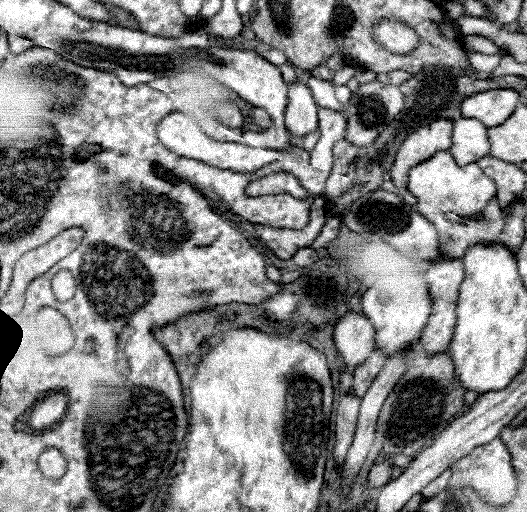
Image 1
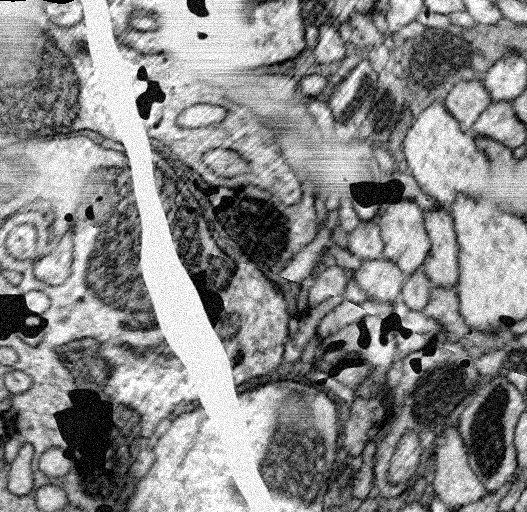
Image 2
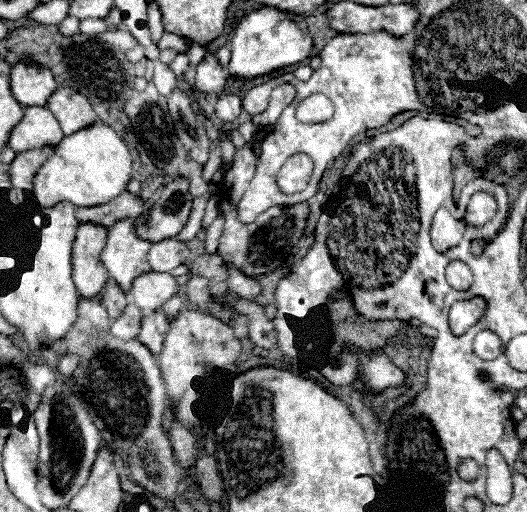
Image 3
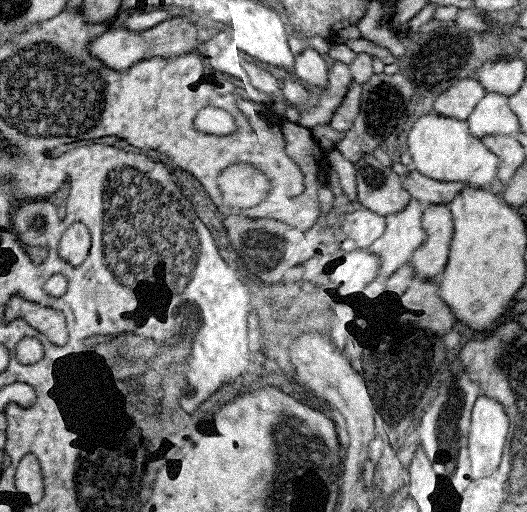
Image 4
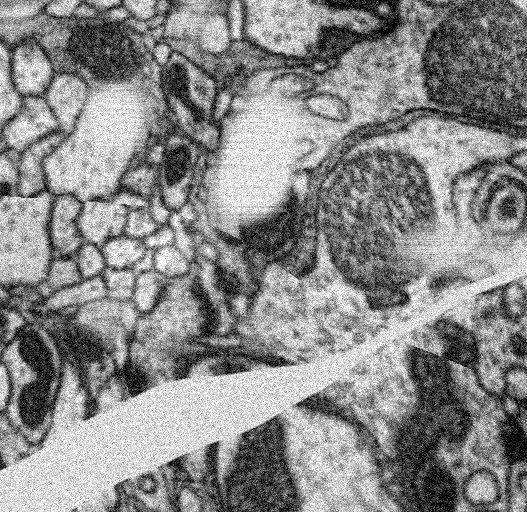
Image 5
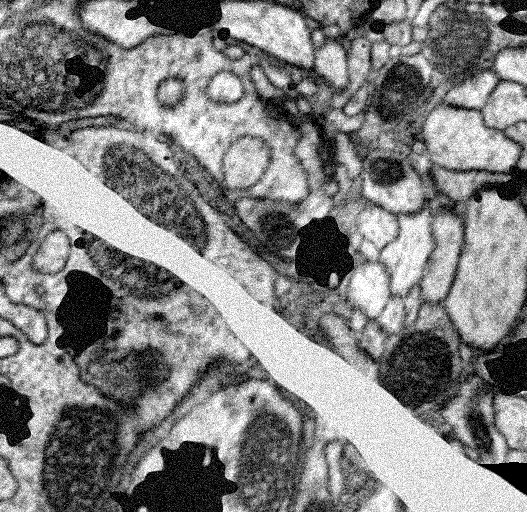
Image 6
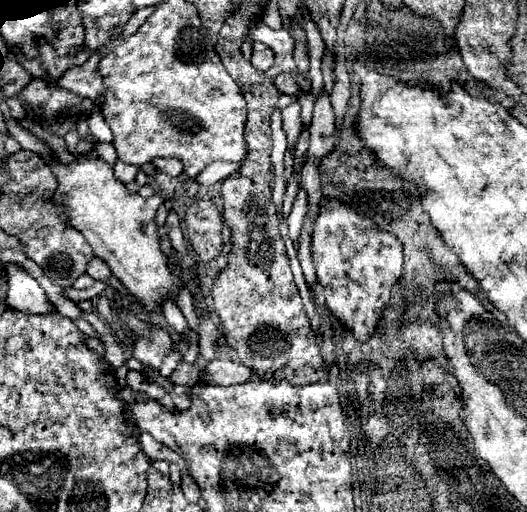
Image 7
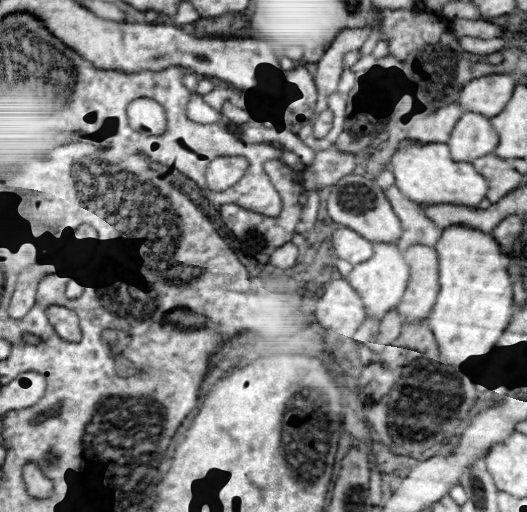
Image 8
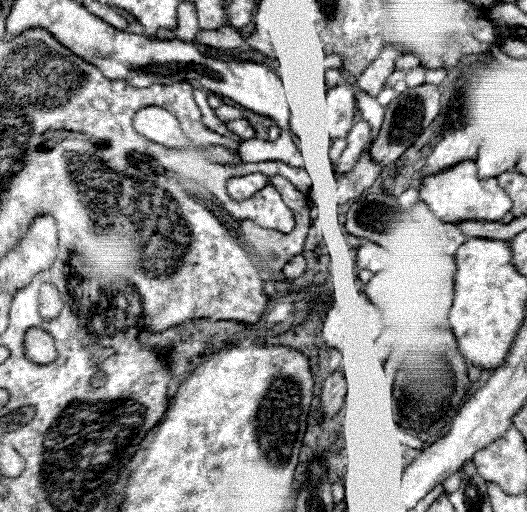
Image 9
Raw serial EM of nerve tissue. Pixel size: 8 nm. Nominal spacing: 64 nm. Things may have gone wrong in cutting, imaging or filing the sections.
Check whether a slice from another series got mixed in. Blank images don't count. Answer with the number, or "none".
7

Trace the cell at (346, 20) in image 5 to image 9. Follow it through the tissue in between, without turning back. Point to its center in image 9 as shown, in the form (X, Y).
(139, 61)

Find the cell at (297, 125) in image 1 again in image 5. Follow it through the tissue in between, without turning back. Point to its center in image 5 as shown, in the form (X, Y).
(213, 38)

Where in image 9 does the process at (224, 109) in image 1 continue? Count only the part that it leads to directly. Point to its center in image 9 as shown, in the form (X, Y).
(243, 129)

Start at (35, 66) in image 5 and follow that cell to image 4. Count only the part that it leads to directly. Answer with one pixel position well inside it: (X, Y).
(506, 77)

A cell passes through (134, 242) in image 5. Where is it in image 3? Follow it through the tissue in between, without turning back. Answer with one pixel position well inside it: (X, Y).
(153, 289)

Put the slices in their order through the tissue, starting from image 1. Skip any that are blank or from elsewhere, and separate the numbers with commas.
1, 9, 8, 6, 4, 3, 2, 5

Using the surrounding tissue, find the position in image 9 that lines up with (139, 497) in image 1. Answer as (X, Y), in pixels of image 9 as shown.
(96, 492)

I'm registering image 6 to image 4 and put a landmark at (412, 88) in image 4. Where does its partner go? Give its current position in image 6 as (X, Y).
(428, 70)

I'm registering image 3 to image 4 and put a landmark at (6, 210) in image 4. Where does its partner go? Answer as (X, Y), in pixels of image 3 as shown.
(513, 197)

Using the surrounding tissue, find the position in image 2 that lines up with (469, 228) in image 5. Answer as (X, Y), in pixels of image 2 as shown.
(55, 261)

